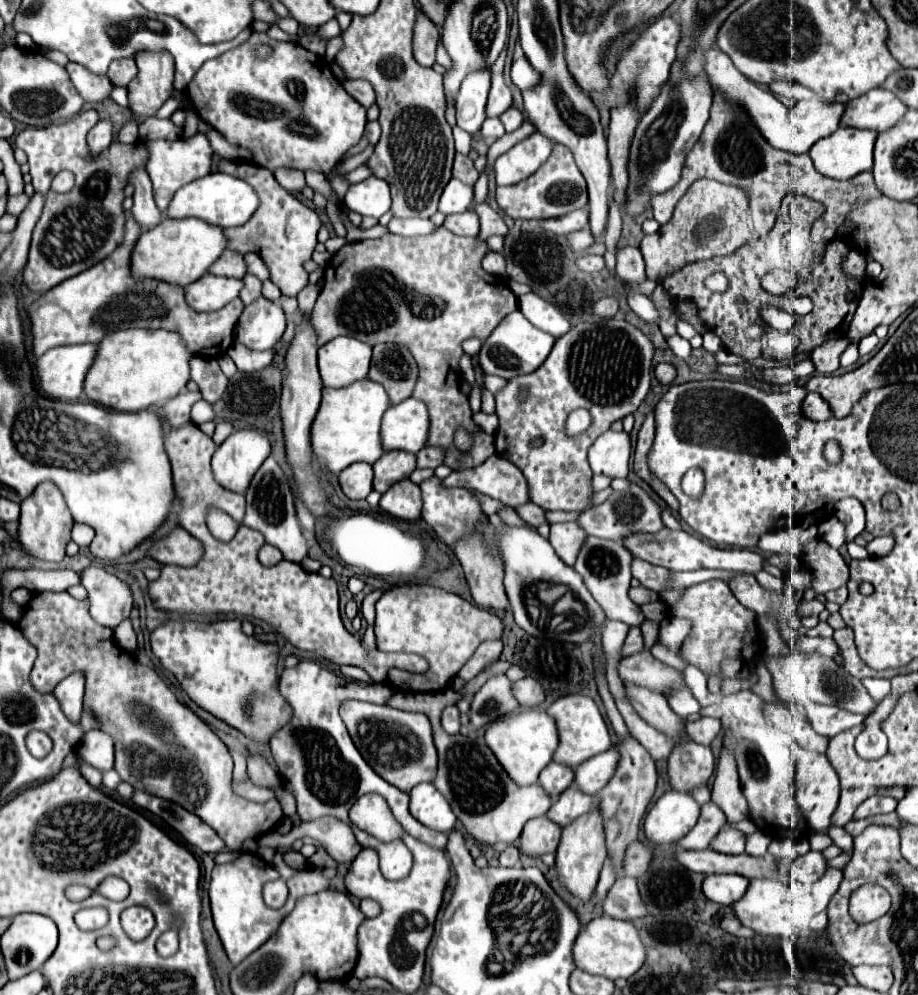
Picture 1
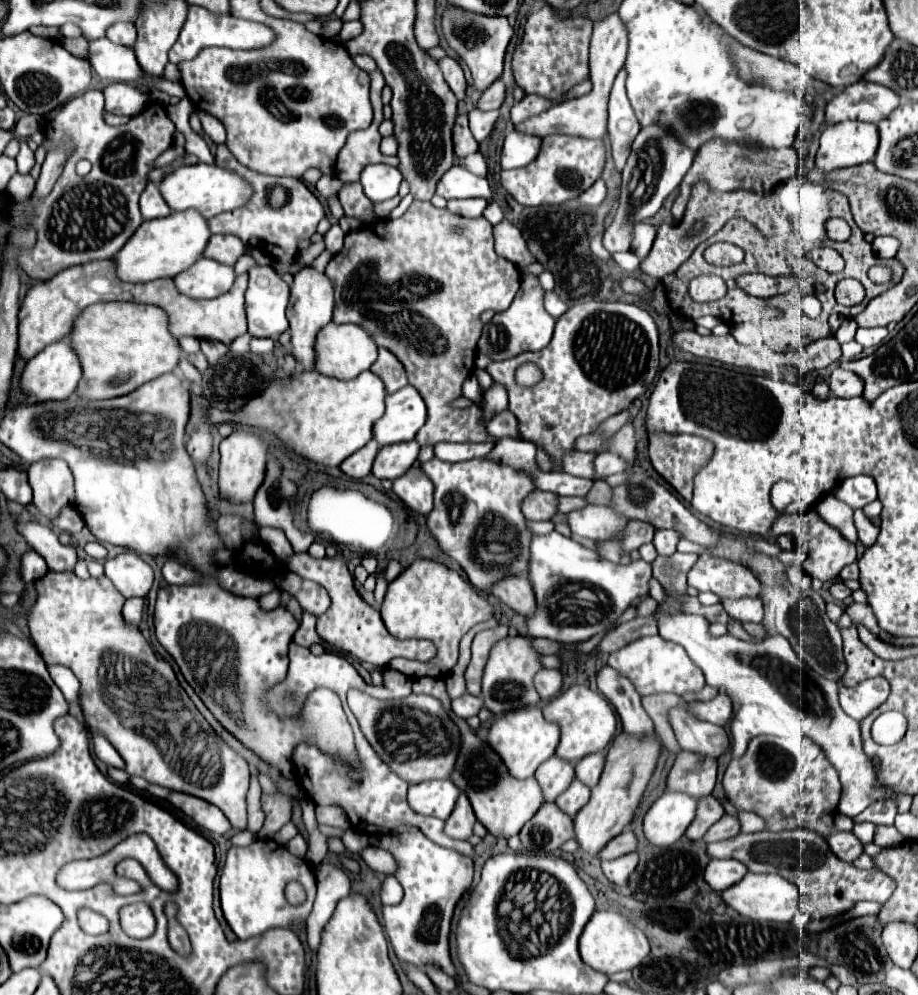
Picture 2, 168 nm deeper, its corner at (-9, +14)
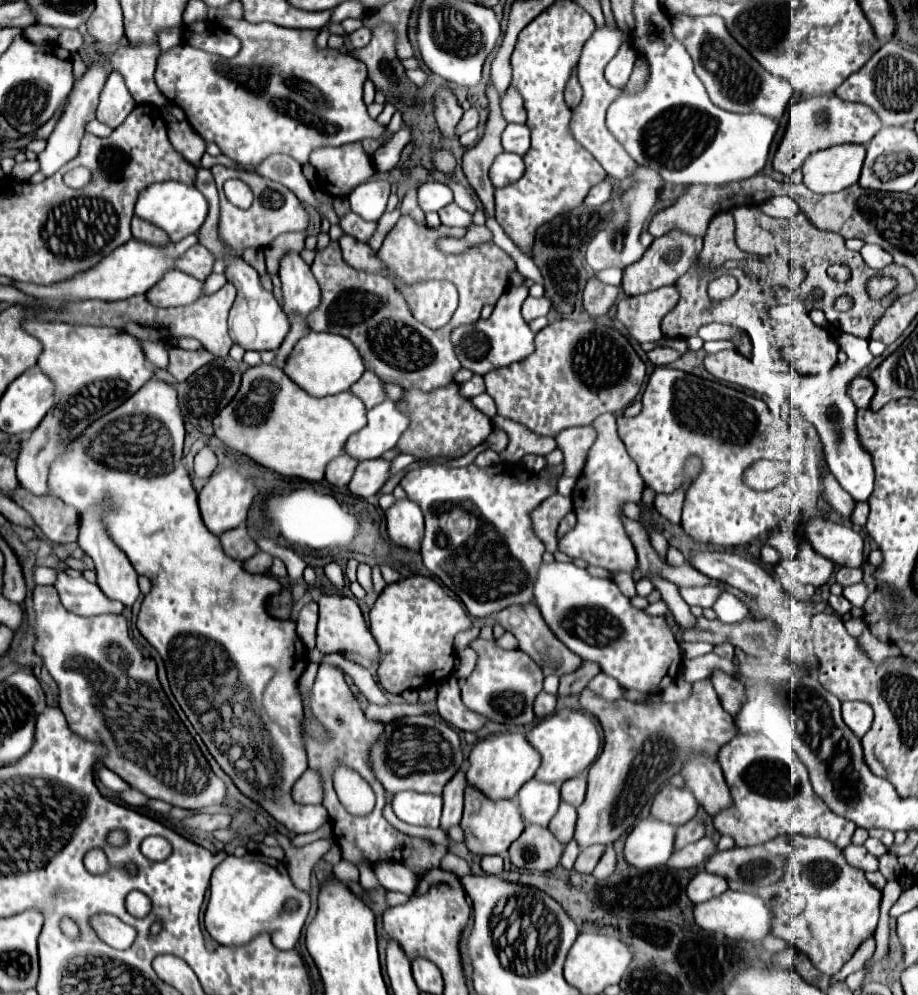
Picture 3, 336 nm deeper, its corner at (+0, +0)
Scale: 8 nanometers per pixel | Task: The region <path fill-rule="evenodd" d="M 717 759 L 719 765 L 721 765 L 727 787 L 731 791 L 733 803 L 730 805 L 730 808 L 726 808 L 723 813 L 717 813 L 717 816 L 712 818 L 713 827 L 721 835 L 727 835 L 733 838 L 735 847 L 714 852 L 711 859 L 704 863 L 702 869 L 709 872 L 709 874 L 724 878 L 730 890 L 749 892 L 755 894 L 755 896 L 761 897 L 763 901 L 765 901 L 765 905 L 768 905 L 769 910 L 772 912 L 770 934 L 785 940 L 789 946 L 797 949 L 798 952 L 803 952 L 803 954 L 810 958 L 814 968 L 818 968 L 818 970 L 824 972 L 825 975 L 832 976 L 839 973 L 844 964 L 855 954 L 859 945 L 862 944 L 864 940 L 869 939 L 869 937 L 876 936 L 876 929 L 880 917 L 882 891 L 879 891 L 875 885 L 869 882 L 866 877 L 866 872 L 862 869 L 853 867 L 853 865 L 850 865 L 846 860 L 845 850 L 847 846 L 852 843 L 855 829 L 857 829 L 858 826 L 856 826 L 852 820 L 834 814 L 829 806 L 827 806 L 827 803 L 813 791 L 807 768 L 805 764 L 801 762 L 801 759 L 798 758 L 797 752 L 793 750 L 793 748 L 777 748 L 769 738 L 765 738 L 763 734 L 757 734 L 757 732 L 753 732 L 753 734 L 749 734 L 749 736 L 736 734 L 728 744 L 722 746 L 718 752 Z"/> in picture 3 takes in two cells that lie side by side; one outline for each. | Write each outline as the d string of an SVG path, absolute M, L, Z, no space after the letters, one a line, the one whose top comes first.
M736 734L733 739L718 752L718 762L723 771L727 787L731 791L733 803L723 813L714 816L713 827L721 835L727 835L735 841L735 846L746 847L765 844L778 836L802 835L829 840L837 848L846 850L852 843L858 826L852 820L842 818L831 811L827 803L813 791L809 773L805 764L798 758L793 748L777 748L763 734Z
M785 835L778 836L765 844L746 846L746 847L733 847L724 851L714 852L711 859L704 863L702 869L709 872L709 874L714 874L721 876L728 884L728 889L741 892L749 892L759 896L765 901L765 905L768 905L769 910L772 912L772 926L770 927L770 934L778 936L782 940L785 940L789 946L797 949L798 952L803 952L807 955L814 968L818 968L825 975L832 976L843 968L844 964L859 948L859 945L863 943L864 940L869 939L871 936L876 936L877 925L880 917L880 902L882 900L882 891L879 891L875 885L871 884L866 877L866 872L862 869L855 868L850 865L846 860L846 853L844 849L837 848L835 844L829 843L829 840L825 840L818 837L809 837L802 835Z

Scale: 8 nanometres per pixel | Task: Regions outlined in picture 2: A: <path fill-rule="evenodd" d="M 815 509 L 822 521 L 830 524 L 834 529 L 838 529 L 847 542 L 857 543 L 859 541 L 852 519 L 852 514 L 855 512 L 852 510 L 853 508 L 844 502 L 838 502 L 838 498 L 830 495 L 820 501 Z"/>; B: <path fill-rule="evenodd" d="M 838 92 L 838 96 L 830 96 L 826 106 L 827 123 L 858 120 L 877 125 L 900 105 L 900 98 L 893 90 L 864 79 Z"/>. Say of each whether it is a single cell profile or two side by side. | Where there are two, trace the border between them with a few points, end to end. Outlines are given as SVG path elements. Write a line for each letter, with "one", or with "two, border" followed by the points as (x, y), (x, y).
A: one
B: one

